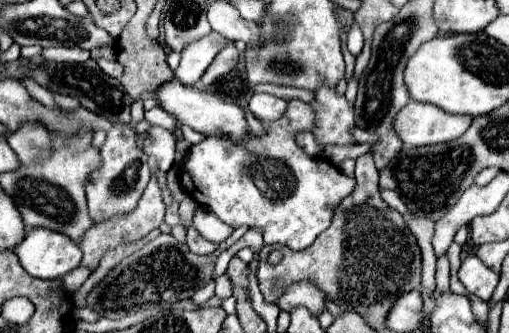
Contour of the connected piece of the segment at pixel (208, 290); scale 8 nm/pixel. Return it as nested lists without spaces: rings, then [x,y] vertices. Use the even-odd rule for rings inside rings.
[[[206,283],[204,287],[200,287],[196,293],[194,293],[194,297],[192,297],[192,303],[194,305],[204,305],[208,299],[212,299],[214,297],[214,283]]]

